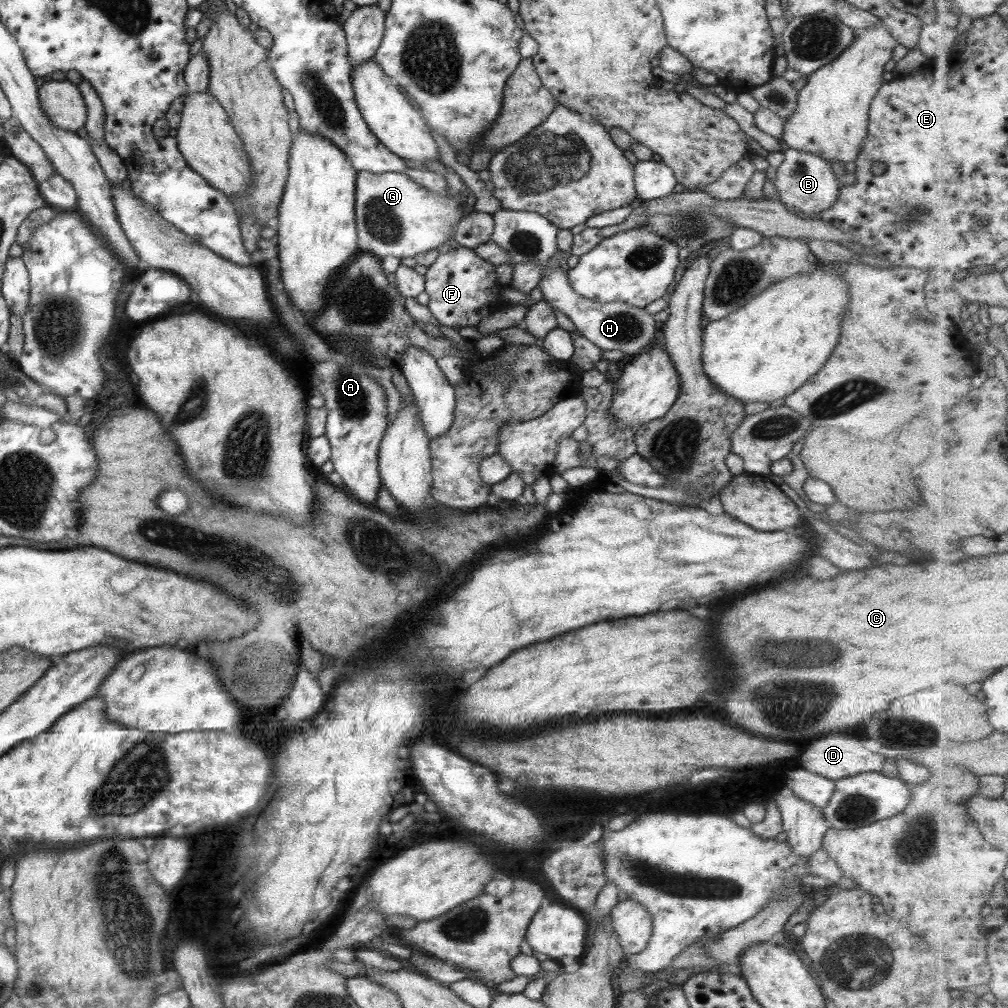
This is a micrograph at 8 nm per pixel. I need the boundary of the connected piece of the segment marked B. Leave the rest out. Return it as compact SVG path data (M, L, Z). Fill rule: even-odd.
M787 149L782 153L784 159L776 168L776 175L772 183L773 188L779 192L775 200L791 208L797 208L799 212L817 217L819 212L828 209L828 206L831 206L837 198L839 183L830 164L816 154L793 149Z

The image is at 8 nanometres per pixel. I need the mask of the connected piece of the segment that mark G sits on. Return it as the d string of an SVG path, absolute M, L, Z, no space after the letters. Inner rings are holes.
M361 171L356 174L354 184L354 221L356 224L356 247L360 252L382 258L393 256L393 258L411 258L415 254L429 252L429 250L441 250L444 242L454 233L455 225L459 219L473 210L471 205L456 203L448 192L444 195L435 194L426 188L415 184L404 173L381 173L371 174Z

